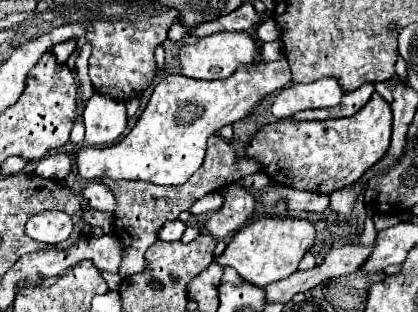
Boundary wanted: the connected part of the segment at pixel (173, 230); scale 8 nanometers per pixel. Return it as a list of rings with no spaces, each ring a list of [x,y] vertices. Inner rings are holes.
[[[174,219],[174,221],[166,221],[166,225],[158,231],[158,237],[162,241],[178,241],[184,231],[186,231],[186,223],[180,219]]]

